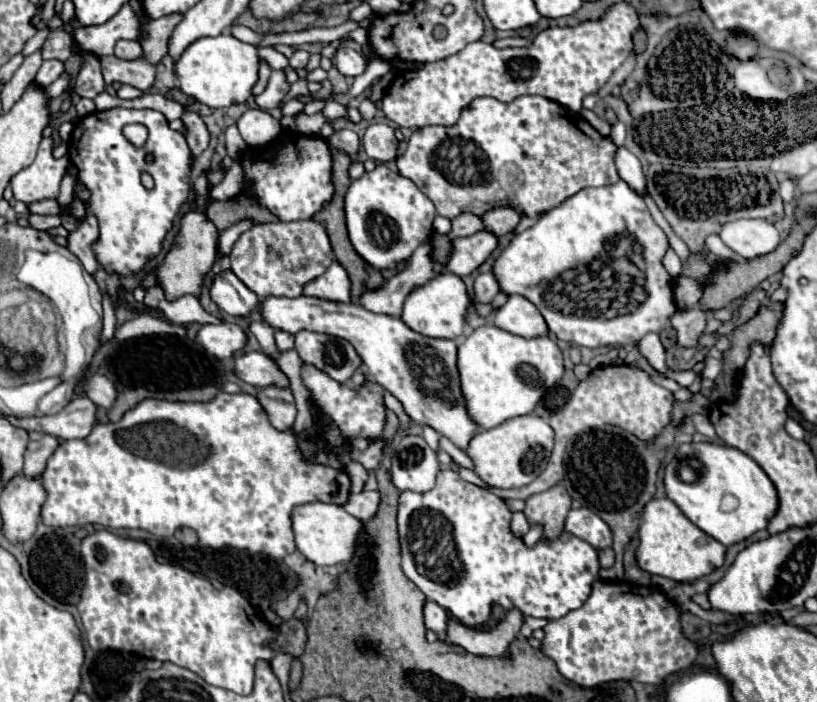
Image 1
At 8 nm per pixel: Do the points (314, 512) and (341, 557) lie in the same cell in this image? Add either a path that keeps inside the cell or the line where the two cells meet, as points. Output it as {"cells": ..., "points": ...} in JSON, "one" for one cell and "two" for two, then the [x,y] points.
{"cells":"one","points":[[331,534]]}

